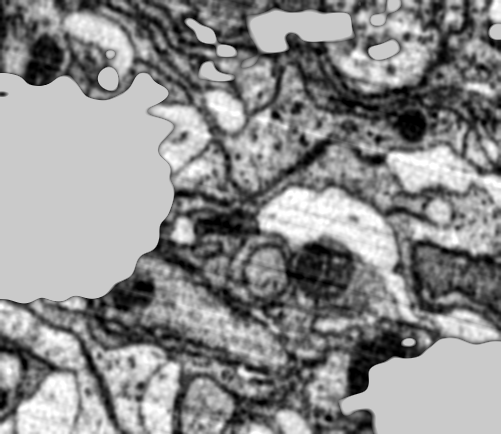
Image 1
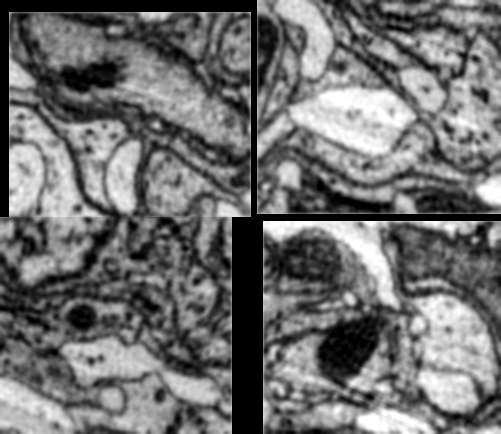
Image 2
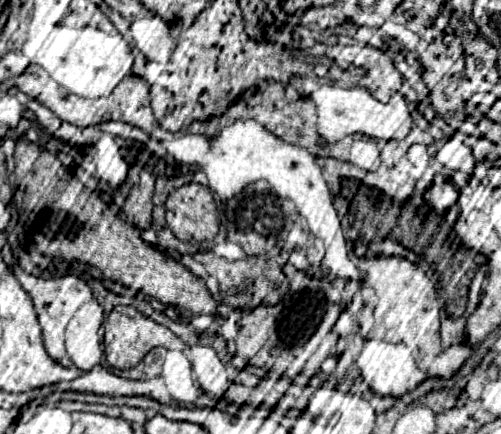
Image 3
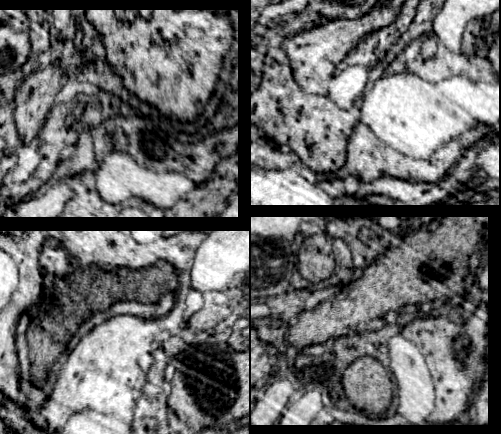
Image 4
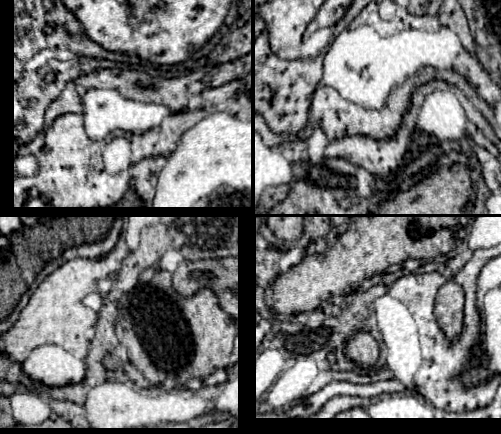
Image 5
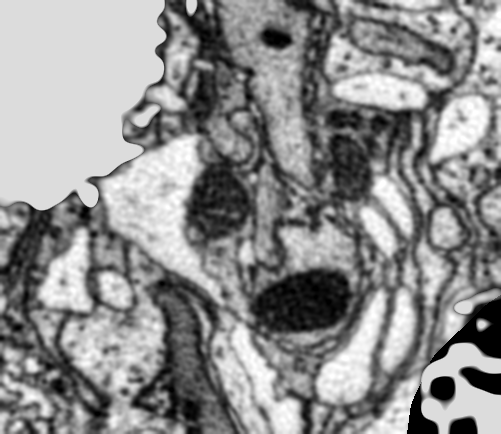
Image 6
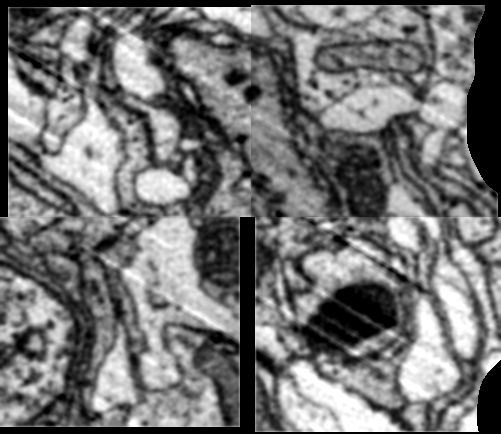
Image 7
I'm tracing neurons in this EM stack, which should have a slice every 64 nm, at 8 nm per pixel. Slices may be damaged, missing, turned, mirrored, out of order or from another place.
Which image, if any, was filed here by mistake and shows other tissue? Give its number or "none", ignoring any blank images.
none

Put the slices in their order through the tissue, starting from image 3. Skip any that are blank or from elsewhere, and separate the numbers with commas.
3, 2, 1, 4, 5, 6, 7

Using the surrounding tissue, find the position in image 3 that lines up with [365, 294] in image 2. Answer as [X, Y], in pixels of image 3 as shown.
[313, 252]

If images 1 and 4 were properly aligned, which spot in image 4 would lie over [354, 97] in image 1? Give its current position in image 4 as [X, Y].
[203, 113]

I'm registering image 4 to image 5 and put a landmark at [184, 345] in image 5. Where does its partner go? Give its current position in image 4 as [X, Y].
[230, 389]

